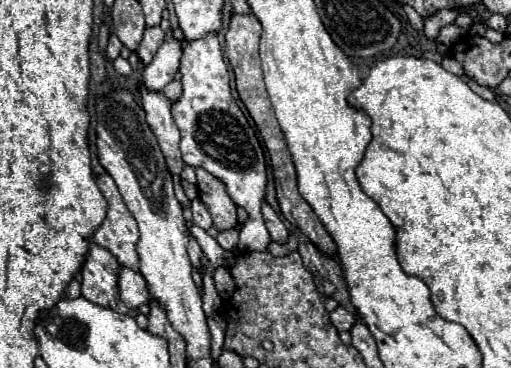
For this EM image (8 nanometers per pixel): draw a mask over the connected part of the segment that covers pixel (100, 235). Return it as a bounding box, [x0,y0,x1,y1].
[92,173,140,273]

